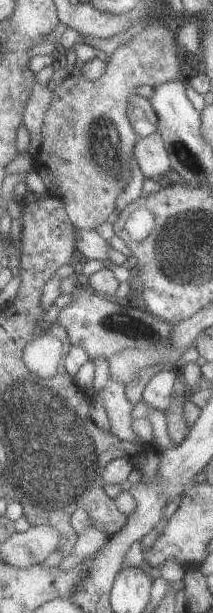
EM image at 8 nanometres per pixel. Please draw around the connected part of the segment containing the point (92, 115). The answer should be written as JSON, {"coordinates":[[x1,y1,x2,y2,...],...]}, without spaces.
{"coordinates":[[152,19,143,24,143,31,136,35,129,42,123,42,121,40,121,45,109,56,109,63,107,64,106,72,96,80,87,79,83,74,77,76,70,76,69,74,63,77,59,84,53,87,51,91,51,102,48,110,44,114,44,120,41,127,41,144,39,147,39,156,36,158,36,165,34,170,41,177,41,180,46,186,46,192,54,197,62,199,64,206,66,207,68,216,72,221,72,224,76,229,86,229,87,231,95,231,100,224,104,224,106,221,113,220,116,213,116,200,118,196,122,194,124,188,130,184,132,180,132,168,130,168,130,162,132,158,134,159,135,146,139,140,139,135,134,130,131,120,127,115,127,104,130,98,134,96,135,89,138,86,144,86,144,84,149,85,153,89,163,85,165,82,175,81,176,79,182,79,180,74,182,74,182,68,180,68,180,60,178,60,178,52,180,47,176,42,176,29,169,23,162,22,161,20]]}

